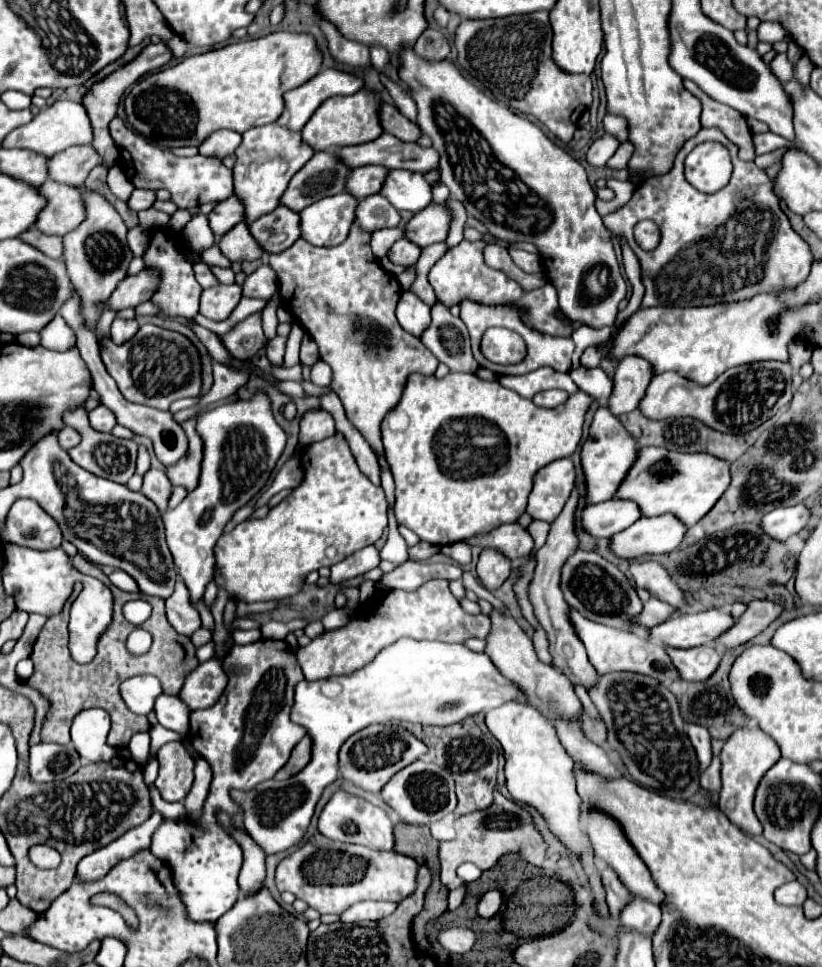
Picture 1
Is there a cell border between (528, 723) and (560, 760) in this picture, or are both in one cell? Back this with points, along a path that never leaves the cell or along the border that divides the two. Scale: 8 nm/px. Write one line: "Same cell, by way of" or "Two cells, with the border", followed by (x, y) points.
Same cell, by way of (537, 747)

